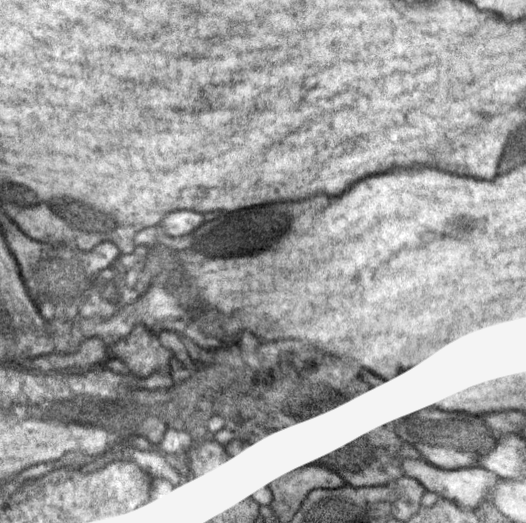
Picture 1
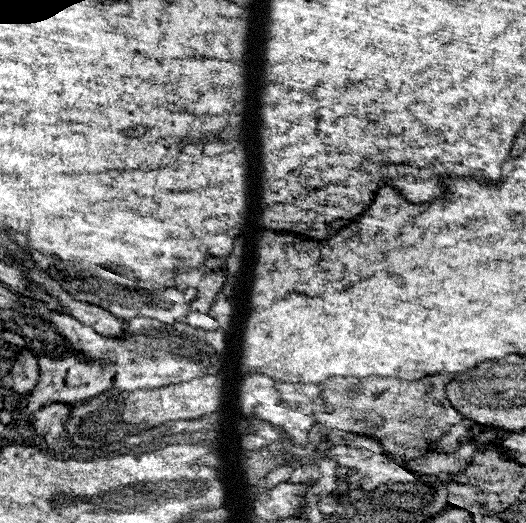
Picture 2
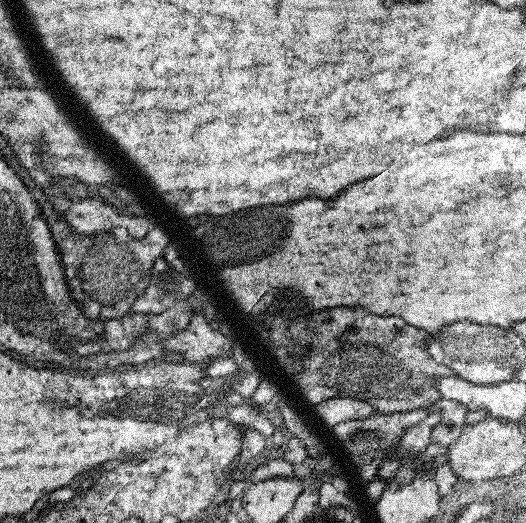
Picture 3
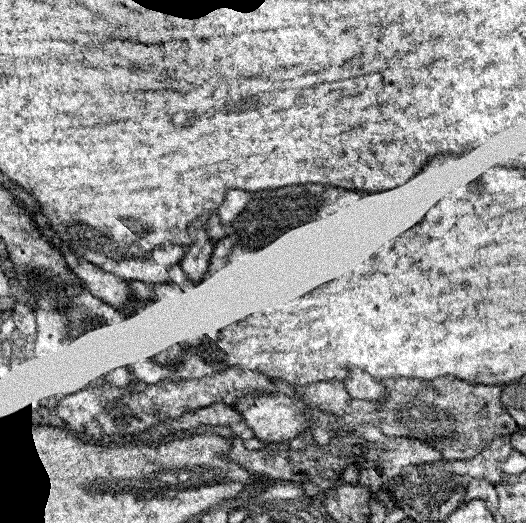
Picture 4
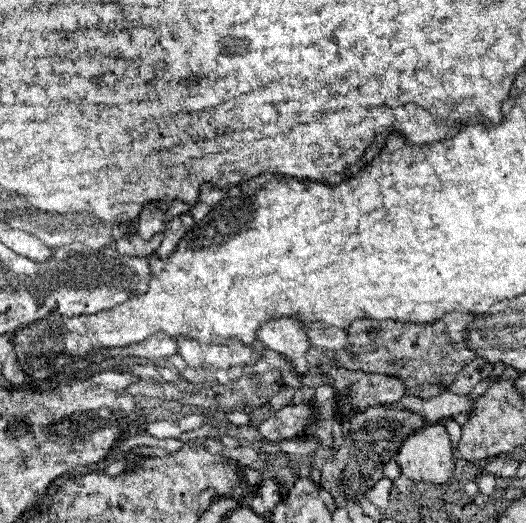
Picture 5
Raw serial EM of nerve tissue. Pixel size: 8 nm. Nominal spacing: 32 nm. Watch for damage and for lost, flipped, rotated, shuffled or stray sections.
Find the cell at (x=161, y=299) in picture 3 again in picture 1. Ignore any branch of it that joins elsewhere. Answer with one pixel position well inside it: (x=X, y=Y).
(x=109, y=293)

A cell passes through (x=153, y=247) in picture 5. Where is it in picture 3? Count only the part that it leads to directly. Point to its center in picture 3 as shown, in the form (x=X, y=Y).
(x=108, y=272)

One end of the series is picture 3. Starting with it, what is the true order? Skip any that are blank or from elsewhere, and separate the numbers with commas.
3, 1, 4, 2, 5

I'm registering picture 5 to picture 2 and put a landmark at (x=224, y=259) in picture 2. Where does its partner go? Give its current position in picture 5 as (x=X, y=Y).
(x=190, y=206)

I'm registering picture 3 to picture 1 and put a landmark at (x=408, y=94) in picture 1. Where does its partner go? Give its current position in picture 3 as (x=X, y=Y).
(x=402, y=90)

